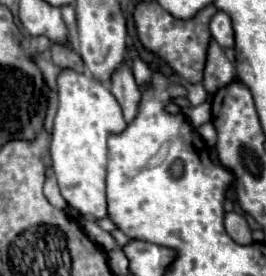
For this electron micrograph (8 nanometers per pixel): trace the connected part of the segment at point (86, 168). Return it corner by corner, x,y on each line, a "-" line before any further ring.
62,69
58,75
58,113
52,127
50,159
56,171
56,179
62,197
78,209
82,215
92,215
94,219
108,217
106,213
106,163
108,147
106,141
112,133
126,129
122,109
112,97
108,85
86,77
74,69

